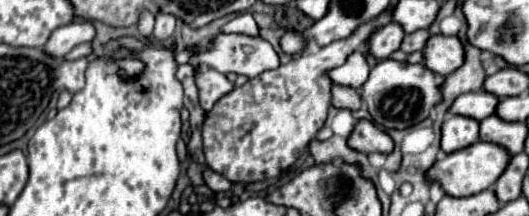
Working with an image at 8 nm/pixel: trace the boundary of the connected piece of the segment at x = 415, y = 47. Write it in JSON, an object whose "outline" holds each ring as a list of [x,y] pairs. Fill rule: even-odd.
{"outline":[[[419,29],[415,33],[409,33],[409,35],[405,35],[405,39],[401,43],[401,51],[407,53],[407,55],[413,53],[413,51],[421,51],[425,47],[427,39],[429,39],[429,31],[427,29]]]}

